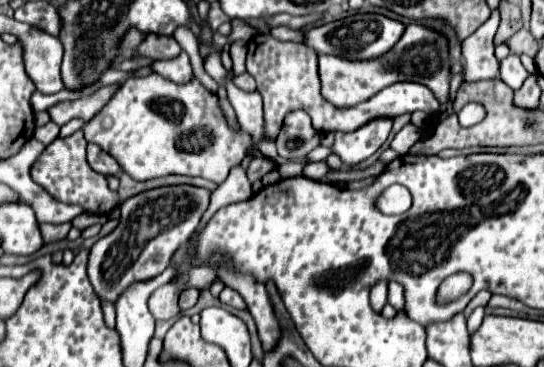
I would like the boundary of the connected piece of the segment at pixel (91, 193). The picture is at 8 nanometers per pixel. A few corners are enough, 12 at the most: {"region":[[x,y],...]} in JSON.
{"region":[[80,130],[56,138],[30,176],[54,200],[107,214],[121,204],[88,166]]}

